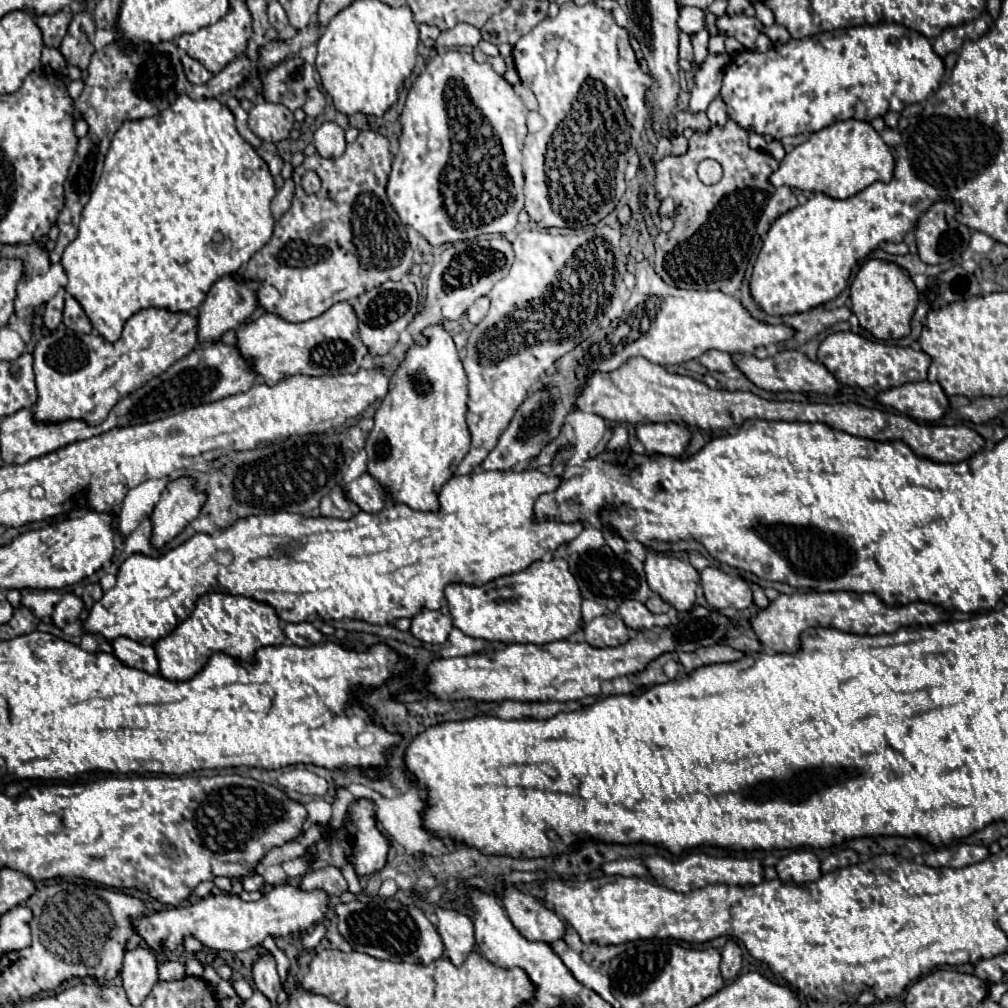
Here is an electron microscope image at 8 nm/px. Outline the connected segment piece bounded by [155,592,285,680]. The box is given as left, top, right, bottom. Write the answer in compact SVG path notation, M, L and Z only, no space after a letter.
M209 592L197 600L195 610L169 636L155 642L159 674L167 680L189 680L207 664L211 654L223 652L237 660L255 660L255 652L263 646L279 646L285 634L279 618L269 604L247 596Z

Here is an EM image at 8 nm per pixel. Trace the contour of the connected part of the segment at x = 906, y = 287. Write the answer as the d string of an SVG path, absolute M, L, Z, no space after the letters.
M867 260L851 282L851 302L861 328L871 332L877 340L899 340L911 332L911 318L919 294L913 280L907 278L899 266L883 260Z

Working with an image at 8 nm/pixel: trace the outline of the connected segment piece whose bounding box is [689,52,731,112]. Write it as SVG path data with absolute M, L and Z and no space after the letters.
M727 52L719 56L707 54L707 58L701 62L699 70L695 72L695 86L691 90L691 100L689 100L689 110L699 112L707 110L709 102L719 94L723 72L727 70L731 56Z

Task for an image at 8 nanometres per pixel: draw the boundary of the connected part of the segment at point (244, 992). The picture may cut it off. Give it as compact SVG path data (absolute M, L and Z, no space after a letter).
M244 979L232 982L232 986L237 995L243 1000L247 1000L253 995L252 987Z

